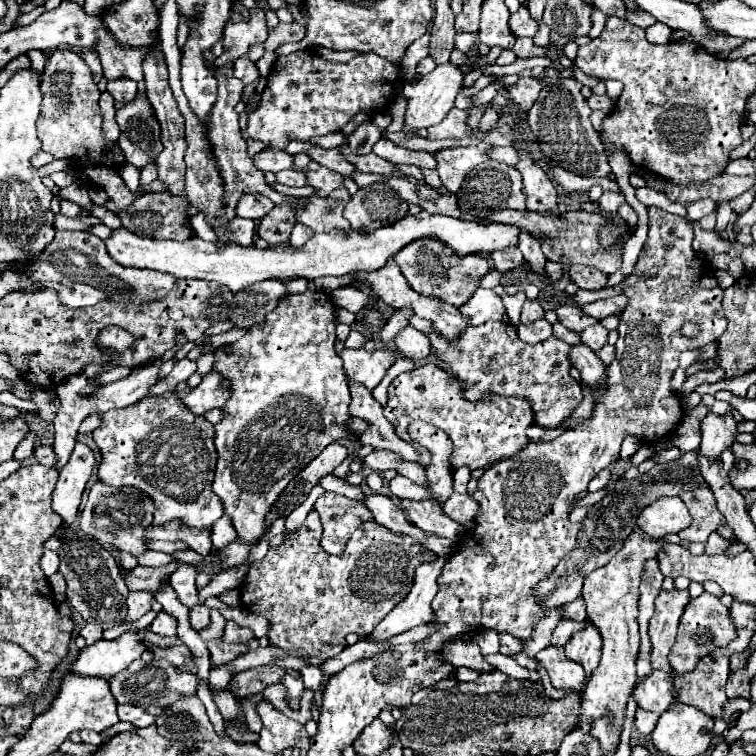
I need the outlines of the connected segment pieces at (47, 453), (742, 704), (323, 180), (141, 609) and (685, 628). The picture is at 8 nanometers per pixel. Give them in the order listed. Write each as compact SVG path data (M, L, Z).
M38 446L34 450L34 454L36 454L36 460L44 466L54 466L56 464L56 452L54 452L52 446Z
M730 698L726 702L726 708L724 708L724 720L728 720L728 716L736 710L742 710L742 712L748 712L750 710L750 702L744 700L744 698Z
M320 168L316 172L306 172L306 176L308 176L308 184L316 186L320 196L328 196L334 188L344 186L344 176L336 174L334 170L328 170L328 168Z
M130 592L128 594L128 622L138 620L140 616L144 616L150 610L150 602L152 602L152 592Z
M704 592L702 596L688 602L688 606L680 618L676 644L670 650L668 662L678 676L688 674L688 672L692 672L692 668L696 668L700 658L704 658L708 652L714 652L716 648L728 646L734 638L736 638L736 626L730 616L730 608L726 608L716 596Z

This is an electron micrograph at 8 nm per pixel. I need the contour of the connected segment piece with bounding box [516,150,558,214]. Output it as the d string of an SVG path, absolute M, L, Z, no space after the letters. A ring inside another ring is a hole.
M518 150L520 154L520 164L516 166L522 174L522 184L524 184L524 192L528 196L526 200L526 208L528 210L536 210L540 214L546 212L554 212L556 210L556 186L554 182L548 178L548 174L530 158L528 152Z

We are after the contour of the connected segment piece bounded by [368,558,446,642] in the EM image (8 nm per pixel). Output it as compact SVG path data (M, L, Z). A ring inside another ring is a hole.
M438 558L434 562L424 562L416 568L414 586L410 594L368 634L372 642L386 642L396 634L434 620L430 604L438 592L437 578L444 562L444 558Z

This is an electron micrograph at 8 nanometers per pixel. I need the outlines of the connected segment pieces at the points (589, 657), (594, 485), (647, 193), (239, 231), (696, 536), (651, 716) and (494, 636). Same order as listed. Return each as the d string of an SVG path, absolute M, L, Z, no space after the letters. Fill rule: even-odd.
M586 620L584 628L580 632L574 632L572 640L568 640L568 644L564 646L566 656L582 664L582 668L586 670L586 676L590 676L592 670L596 668L600 660L600 648L602 648L600 632L596 632L596 626L590 620Z
M620 458L618 460L614 460L610 466L606 466L602 472L598 472L598 476L590 482L590 486L588 486L588 492L596 492L596 490L600 490L608 480L610 480L610 472L612 472L612 468L616 466L620 462Z
M642 186L642 188L636 188L636 198L644 204L644 206L656 206L660 210L666 210L666 212L672 212L672 214L678 214L678 216L686 216L686 208L682 208L680 204L676 202L670 202L666 198L666 194L660 194L656 192L654 188L648 188L648 186Z
M234 216L232 222L230 222L230 228L234 230L234 234L228 236L228 238L218 238L220 242L232 240L232 242L238 242L238 244L242 244L242 246L250 246L250 244L252 244L254 234L256 234L256 222L254 222L254 220L246 220L246 218Z
M702 486L692 492L680 492L686 508L690 510L692 524L686 530L680 530L678 536L688 542L706 542L708 536L720 526L726 524L724 516L716 506L716 498L708 486Z
M642 708L636 710L634 724L636 724L636 728L638 728L640 734L650 736L650 734L652 734L652 728L654 728L654 724L656 724L656 720L658 720L658 716L656 716L654 712L648 712L648 710L642 710Z
M496 630L484 632L484 634L478 638L478 644L480 644L482 654L496 654L498 648L500 648L500 644L498 644L498 632L496 632Z

